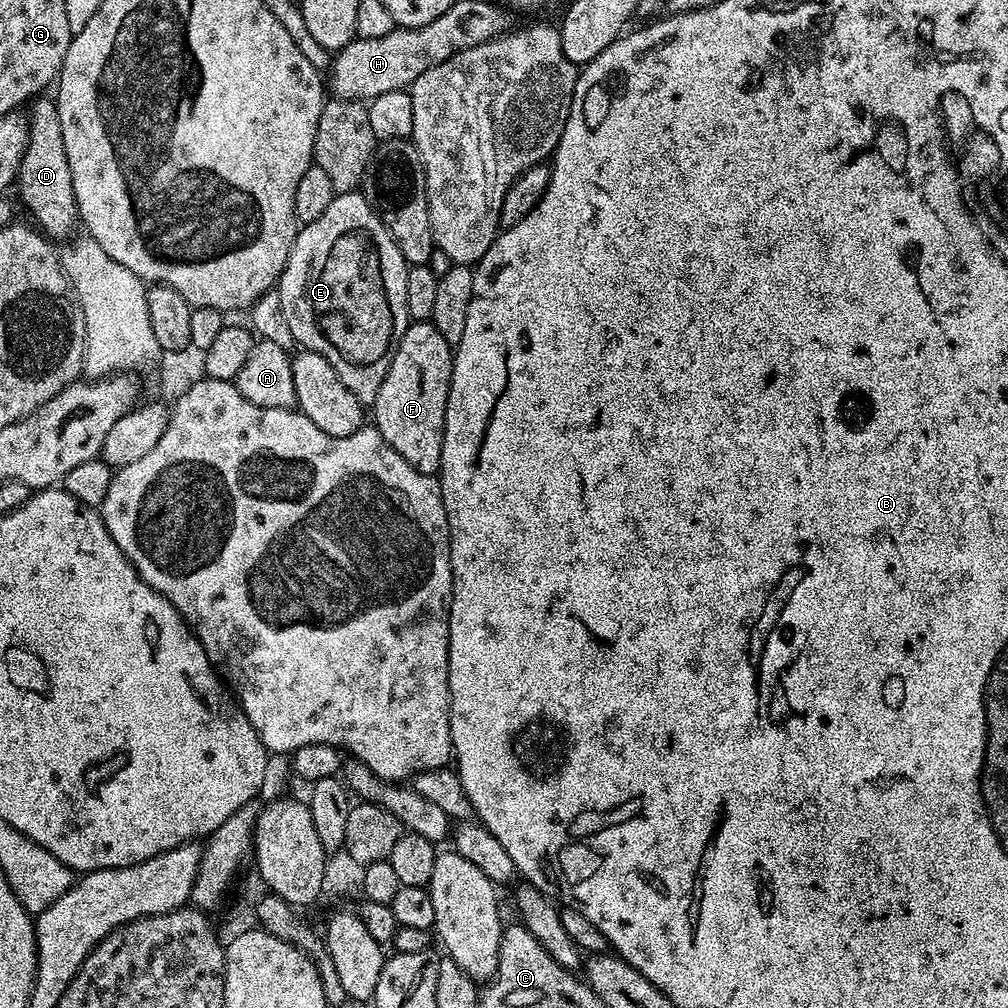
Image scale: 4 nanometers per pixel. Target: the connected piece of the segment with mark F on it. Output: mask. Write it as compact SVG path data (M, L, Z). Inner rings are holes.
M427 320L409 323L402 342L398 342L392 356L390 370L384 376L376 399L370 405L370 416L374 427L386 438L386 442L414 470L427 476L436 476L442 462L442 438L446 402L452 381L453 345L438 334L438 330Z

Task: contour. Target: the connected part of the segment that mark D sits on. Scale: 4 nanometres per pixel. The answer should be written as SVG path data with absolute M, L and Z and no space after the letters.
M52 98L44 99L33 99L30 104L32 112L28 126L28 145L20 163L18 189L25 206L37 220L35 223L39 231L53 241L63 241L78 228L74 182L70 178L70 162L66 162L66 146L62 142L62 122L58 122L56 101Z

